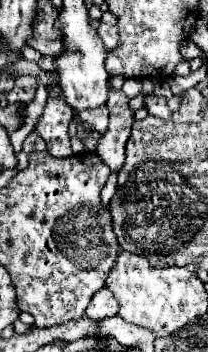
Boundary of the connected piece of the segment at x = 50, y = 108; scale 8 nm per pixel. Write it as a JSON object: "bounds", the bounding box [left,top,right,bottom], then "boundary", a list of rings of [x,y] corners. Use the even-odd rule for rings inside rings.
{"bounds":[35,80,75,158],"boundary":[[[55,80],[49,84],[49,98],[43,108],[41,118],[37,120],[35,130],[39,136],[47,142],[47,152],[53,158],[69,158],[71,142],[69,142],[69,124],[75,116],[75,110],[65,102],[65,96],[61,92],[61,84]]]}

